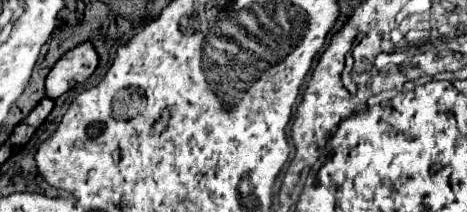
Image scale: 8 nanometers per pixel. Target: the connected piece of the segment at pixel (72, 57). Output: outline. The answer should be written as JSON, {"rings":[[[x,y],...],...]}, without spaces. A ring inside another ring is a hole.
{"rings":[[[80,43],[64,53],[46,77],[46,97],[56,99],[76,83],[84,83],[98,67],[98,55],[92,43]]]}

